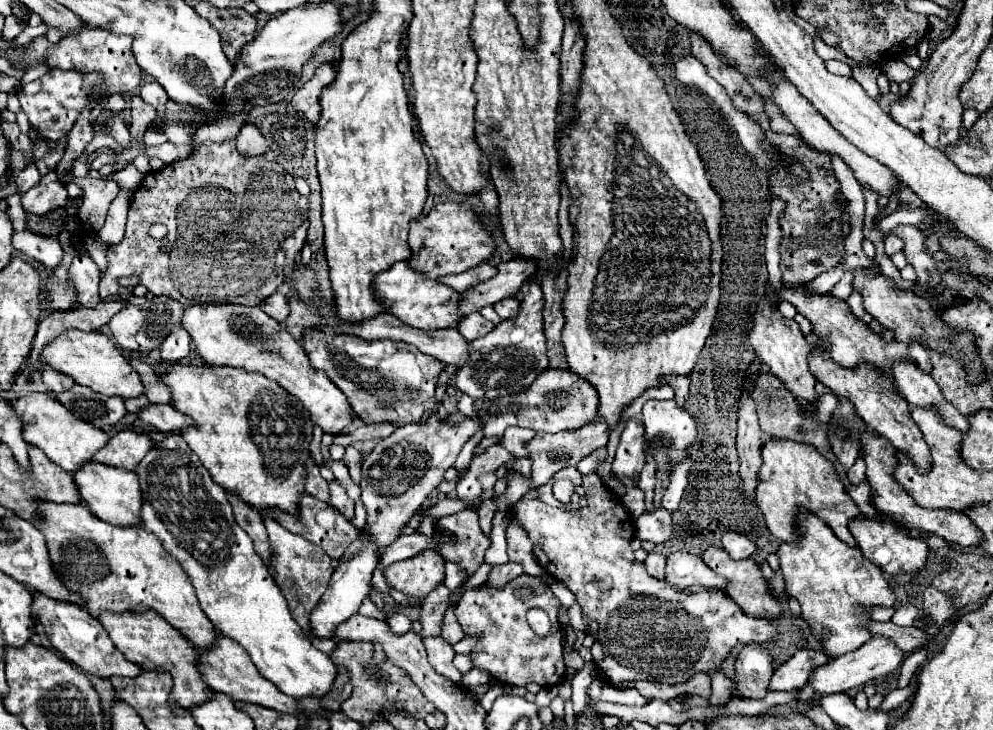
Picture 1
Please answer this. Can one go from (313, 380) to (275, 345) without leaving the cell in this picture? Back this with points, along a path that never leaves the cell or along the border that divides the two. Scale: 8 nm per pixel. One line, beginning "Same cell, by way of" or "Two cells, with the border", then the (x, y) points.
Same cell, by way of (285, 345)

